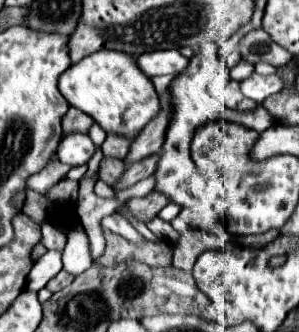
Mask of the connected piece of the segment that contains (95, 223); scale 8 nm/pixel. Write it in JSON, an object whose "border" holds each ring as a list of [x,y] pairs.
{"border":[[[97,147],[95,154],[88,162],[88,169],[83,180],[81,180],[81,190],[79,190],[79,198],[75,204],[75,212],[89,236],[89,250],[91,250],[91,258],[97,260],[101,258],[103,250],[105,250],[105,236],[101,230],[101,218],[107,214],[117,212],[117,208],[121,204],[125,204],[127,200],[133,197],[143,197],[148,195],[156,184],[153,175],[145,180],[141,180],[131,188],[117,192],[113,198],[99,198],[93,192],[95,180],[93,175],[99,168],[99,164],[103,158],[103,153],[100,147]]]}

